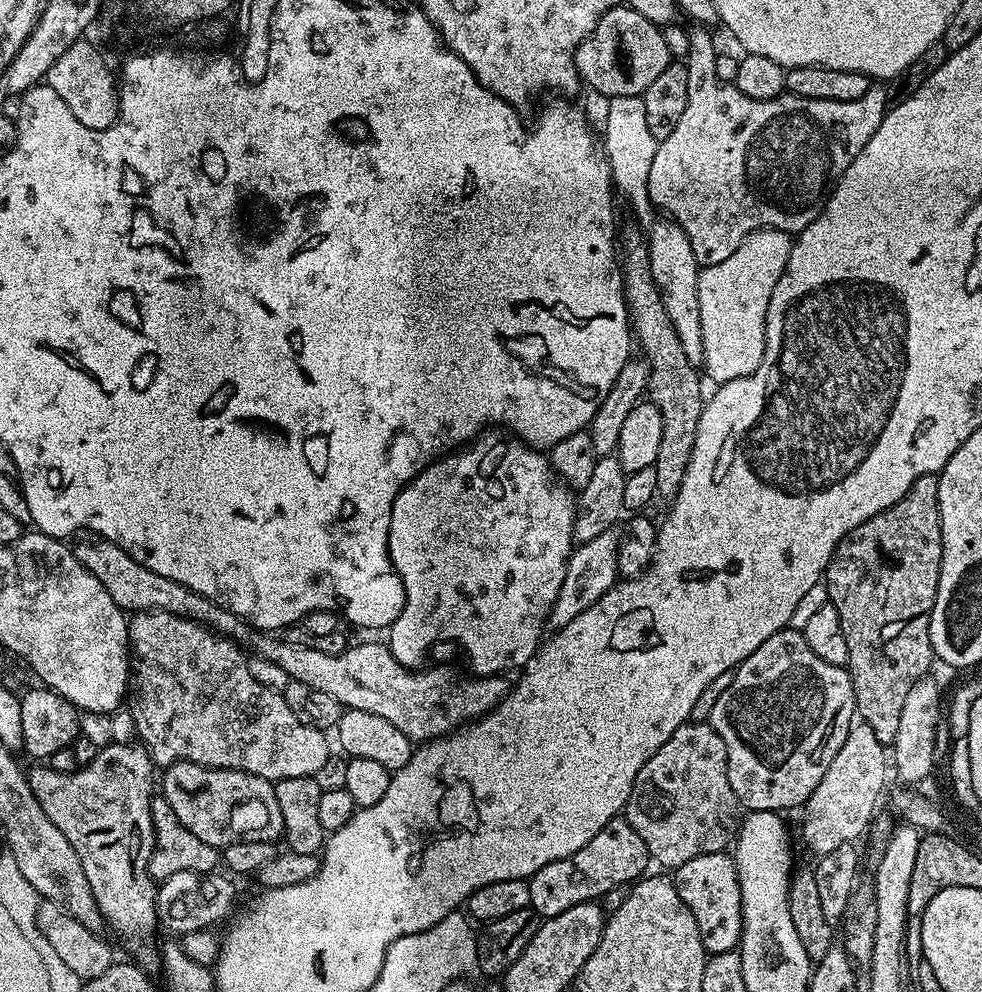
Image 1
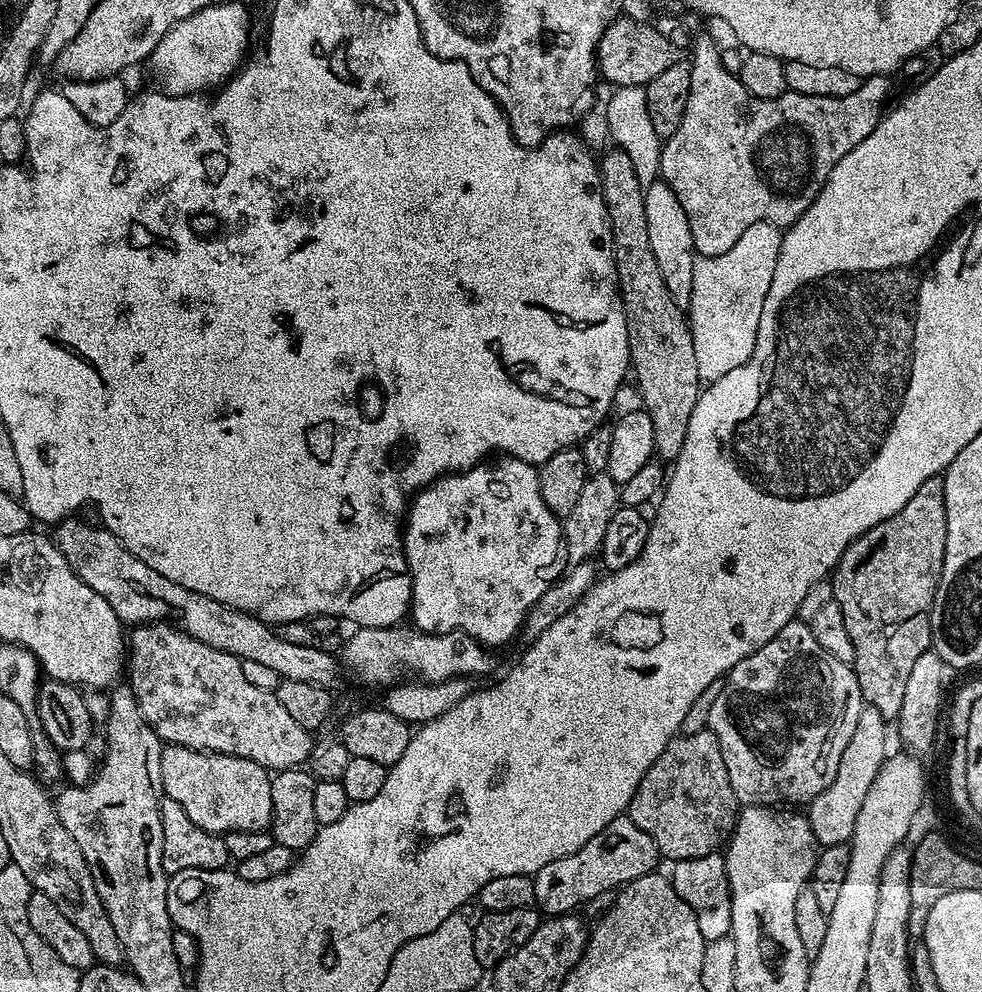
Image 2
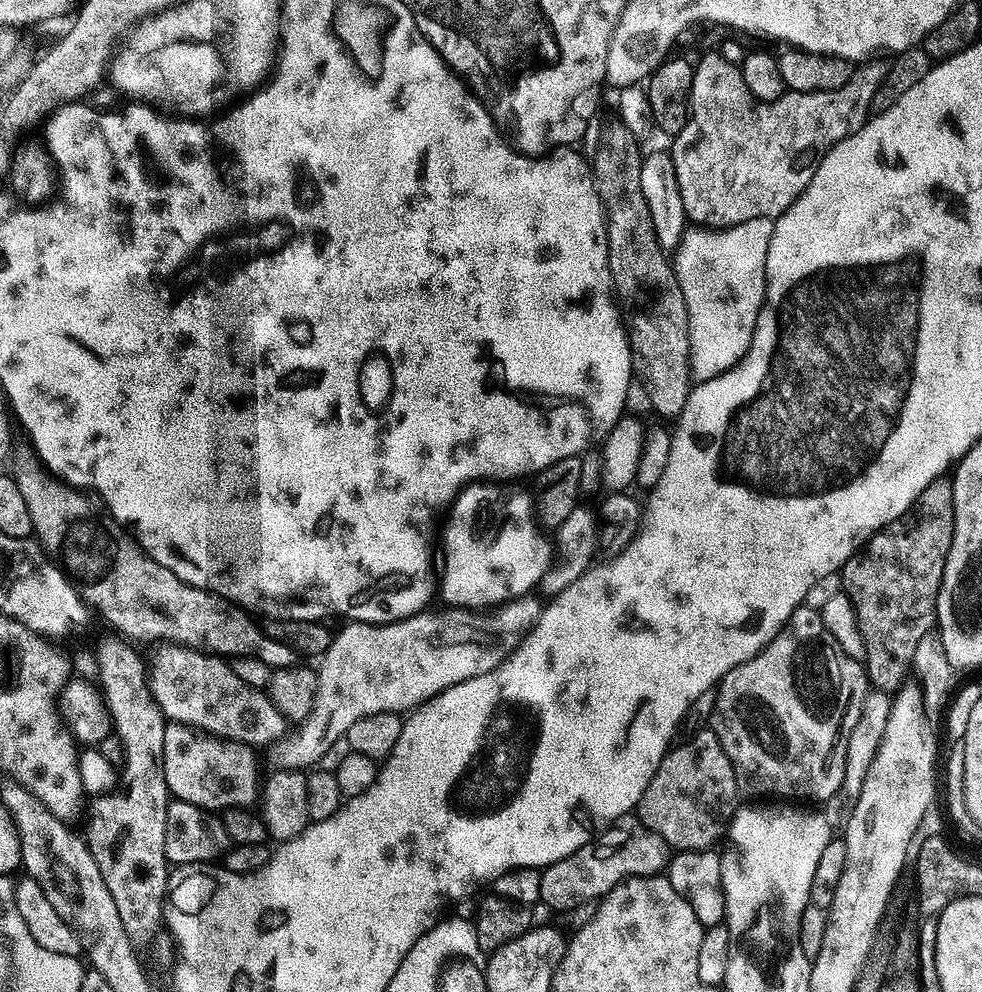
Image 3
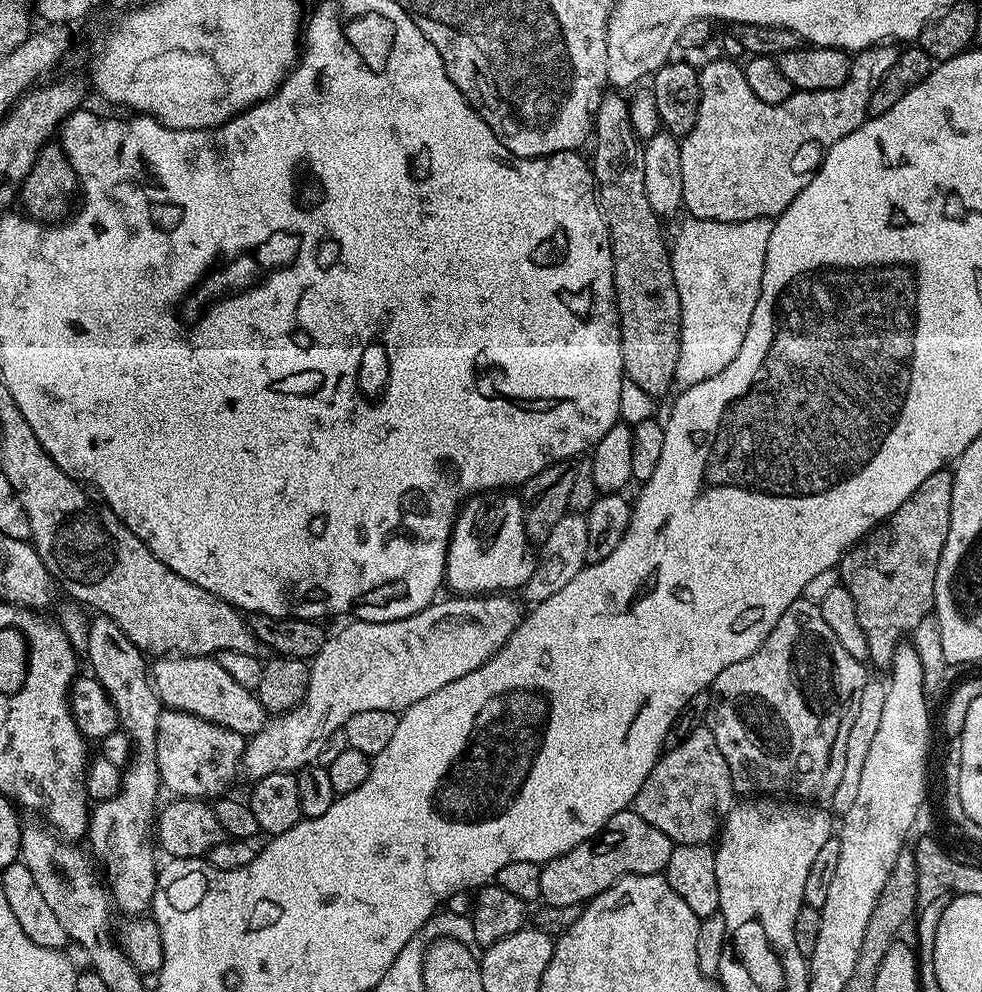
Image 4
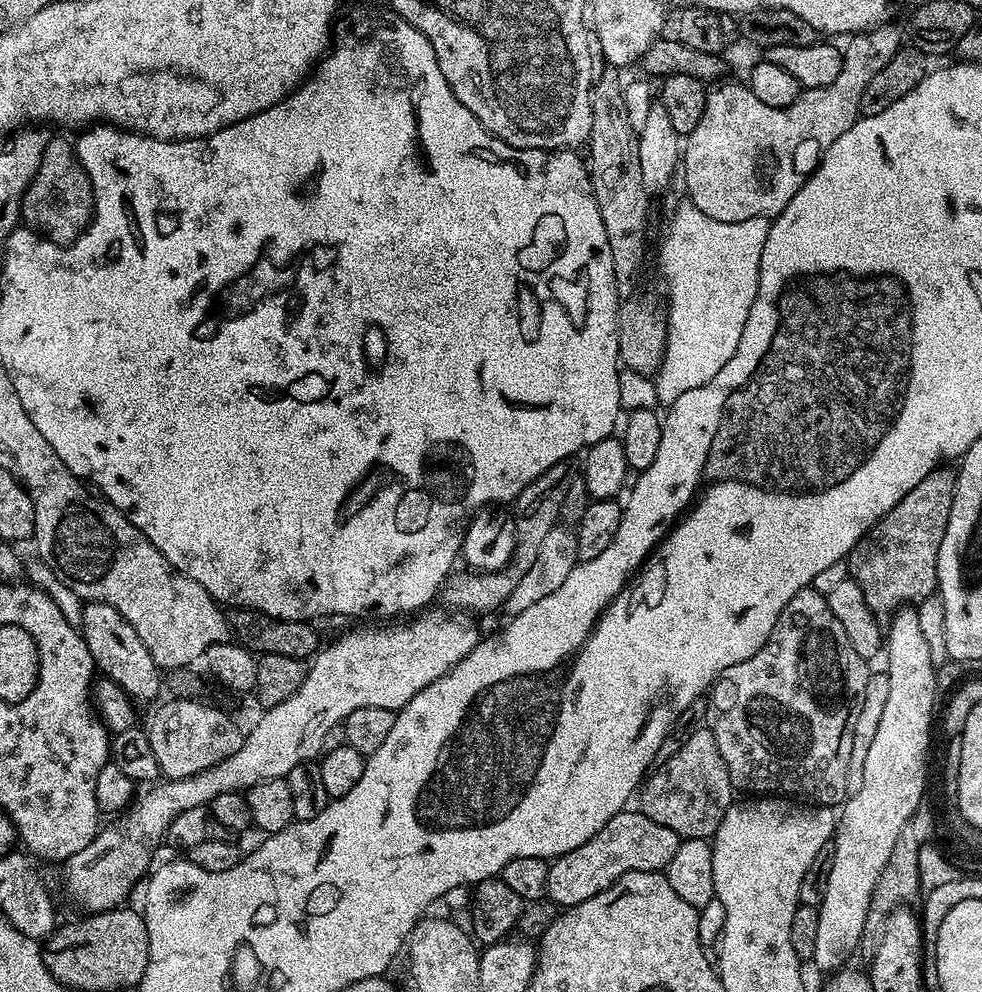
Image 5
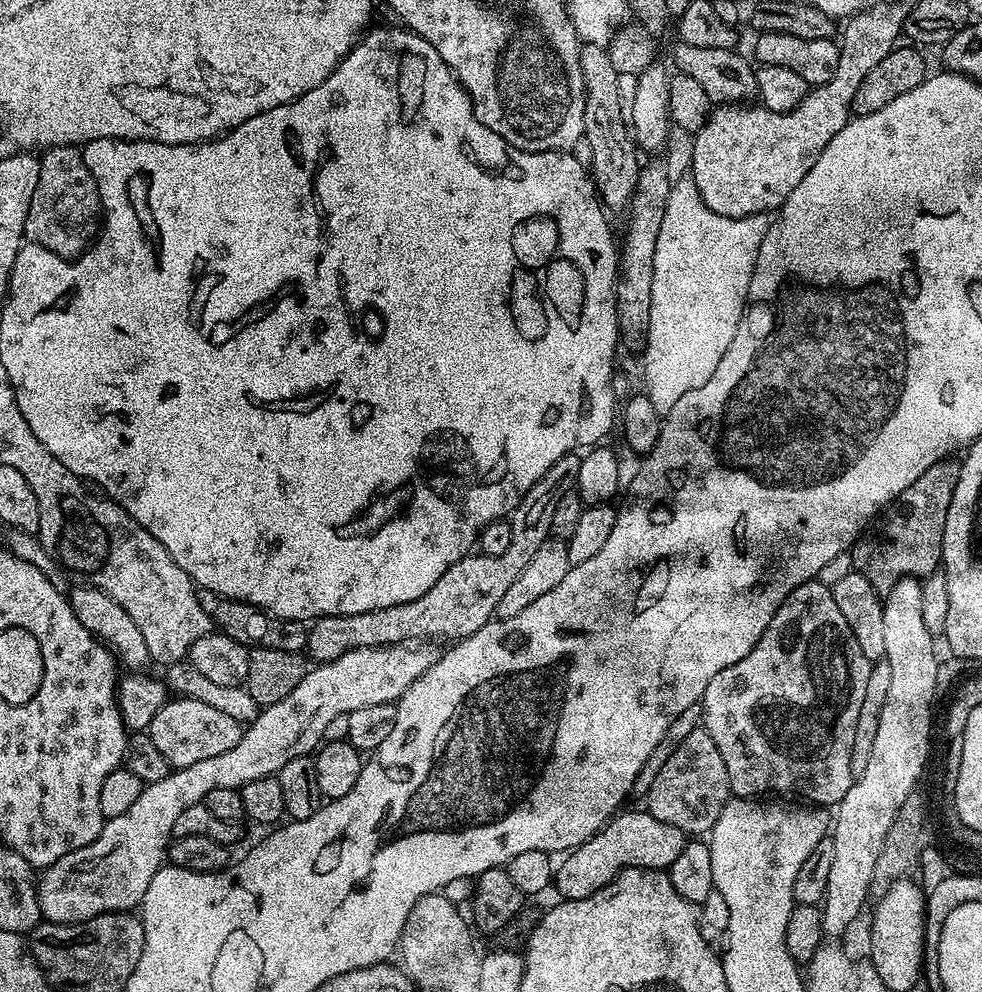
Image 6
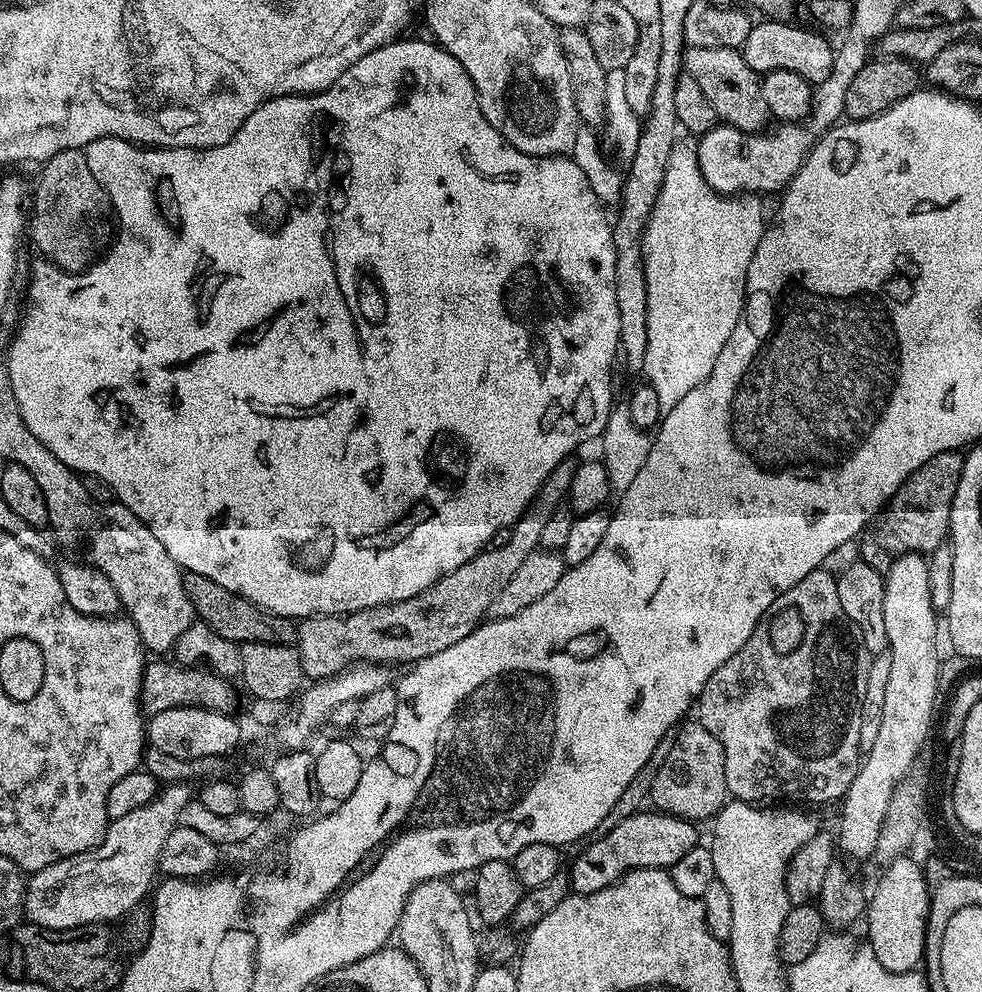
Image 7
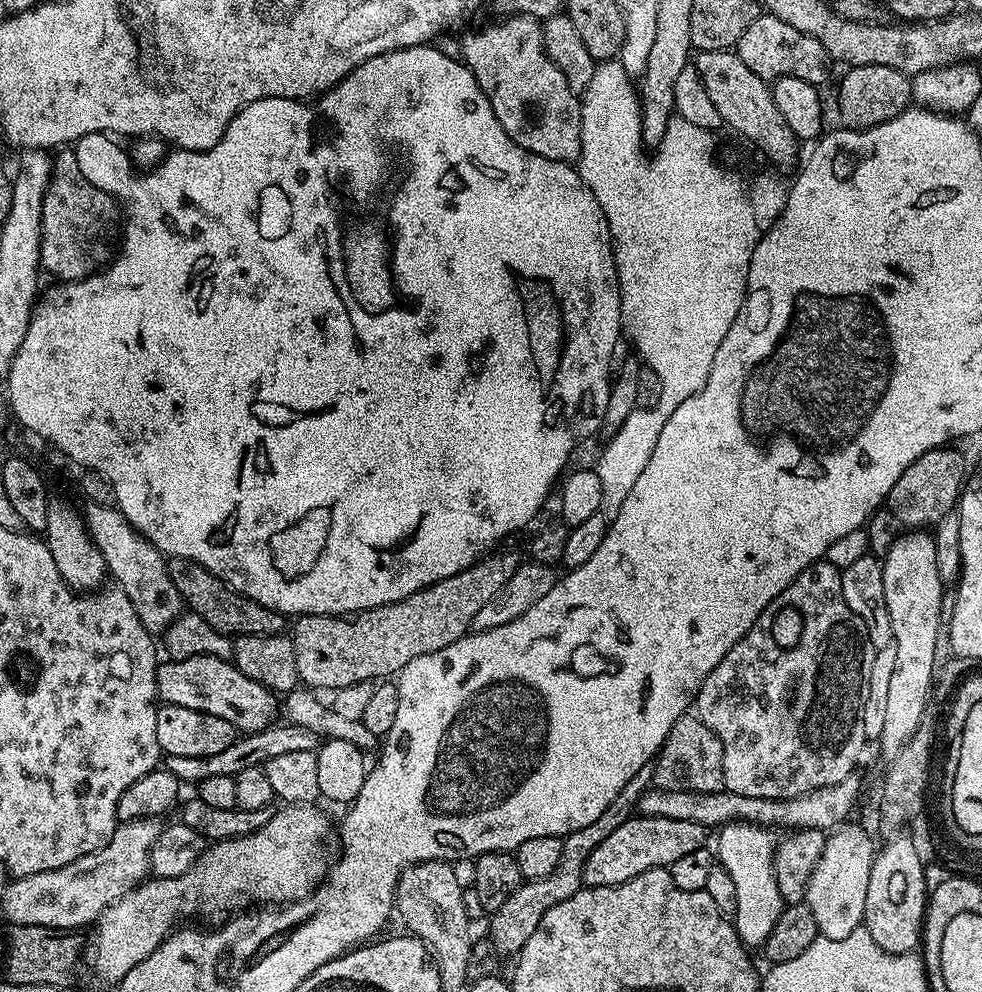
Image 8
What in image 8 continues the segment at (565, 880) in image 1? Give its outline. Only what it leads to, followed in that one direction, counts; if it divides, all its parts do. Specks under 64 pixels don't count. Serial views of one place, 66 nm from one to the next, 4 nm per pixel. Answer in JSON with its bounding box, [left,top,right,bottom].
[584,815,705,888]

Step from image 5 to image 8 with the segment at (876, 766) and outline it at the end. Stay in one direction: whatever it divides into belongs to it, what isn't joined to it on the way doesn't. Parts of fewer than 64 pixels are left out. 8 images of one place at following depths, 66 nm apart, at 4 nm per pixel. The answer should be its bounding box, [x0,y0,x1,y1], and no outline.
[878,531,945,758]

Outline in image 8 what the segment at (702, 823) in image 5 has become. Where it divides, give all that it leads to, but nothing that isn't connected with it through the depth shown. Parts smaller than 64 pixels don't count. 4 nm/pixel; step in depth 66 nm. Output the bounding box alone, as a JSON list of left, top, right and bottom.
[652,714,724,792]

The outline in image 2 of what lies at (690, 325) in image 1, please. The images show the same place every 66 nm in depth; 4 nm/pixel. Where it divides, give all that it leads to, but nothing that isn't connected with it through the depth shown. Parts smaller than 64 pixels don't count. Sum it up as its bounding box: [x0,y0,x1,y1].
[644,178,698,309]

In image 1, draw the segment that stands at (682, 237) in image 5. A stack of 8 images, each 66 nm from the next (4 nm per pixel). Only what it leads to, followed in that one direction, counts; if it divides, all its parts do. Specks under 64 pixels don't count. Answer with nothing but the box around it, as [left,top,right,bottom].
[698,228,793,386]

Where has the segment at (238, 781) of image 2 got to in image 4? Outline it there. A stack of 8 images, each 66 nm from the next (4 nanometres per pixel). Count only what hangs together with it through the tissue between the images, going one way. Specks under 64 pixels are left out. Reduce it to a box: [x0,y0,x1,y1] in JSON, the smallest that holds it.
[158,711,246,798]

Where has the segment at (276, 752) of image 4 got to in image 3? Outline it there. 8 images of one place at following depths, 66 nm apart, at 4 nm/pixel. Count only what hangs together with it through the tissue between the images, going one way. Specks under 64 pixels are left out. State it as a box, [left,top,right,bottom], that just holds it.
[279,594,542,769]

